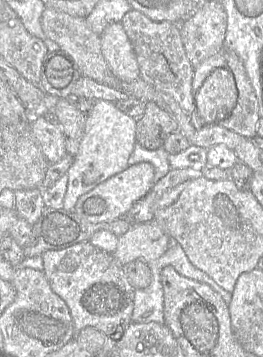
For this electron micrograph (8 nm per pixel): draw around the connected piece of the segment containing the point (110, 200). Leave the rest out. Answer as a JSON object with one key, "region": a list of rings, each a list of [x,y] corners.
{"region":[[[148,162],[128,166],[120,173],[108,178],[94,189],[79,197],[74,212],[90,223],[112,222],[125,217],[132,206],[143,198],[154,186],[155,169]]]}

